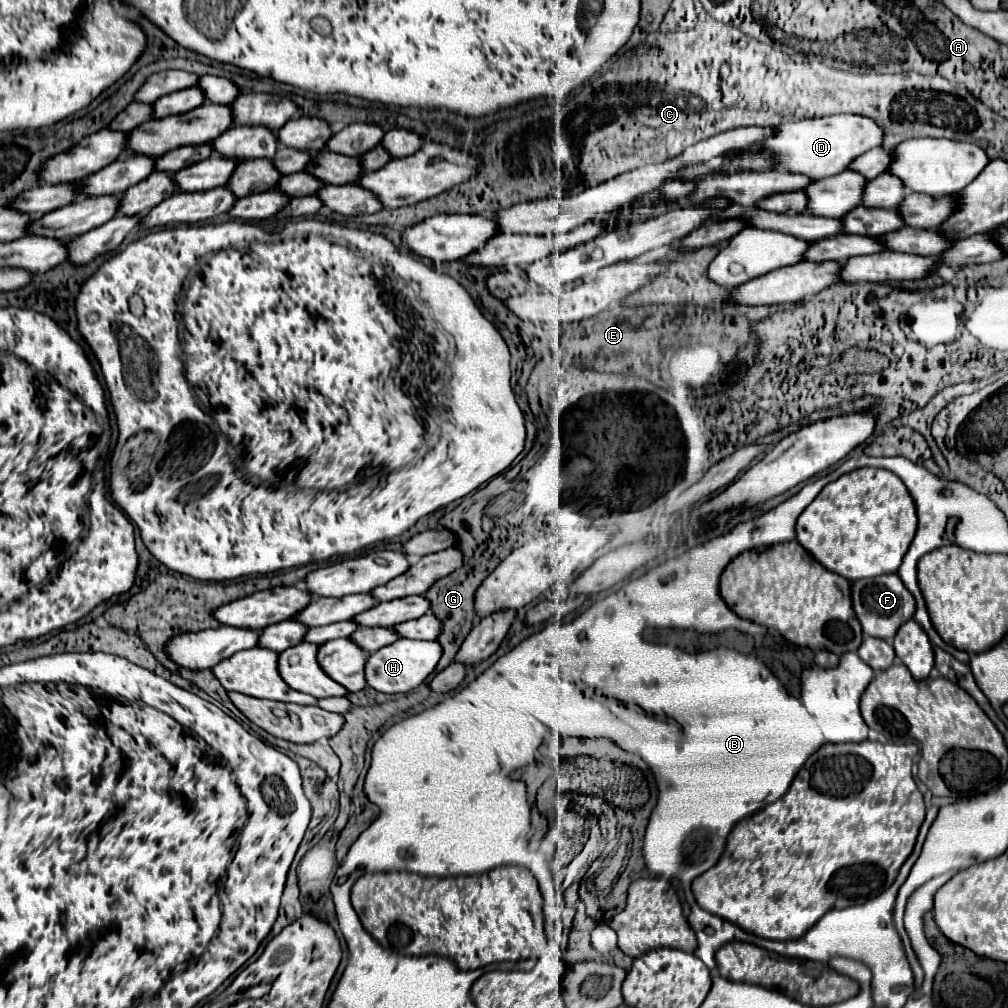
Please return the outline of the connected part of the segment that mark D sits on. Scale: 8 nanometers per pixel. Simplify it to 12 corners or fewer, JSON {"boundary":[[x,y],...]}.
{"boundary":[[854,113],[778,125],[760,149],[812,179],[882,147],[884,129]]}

